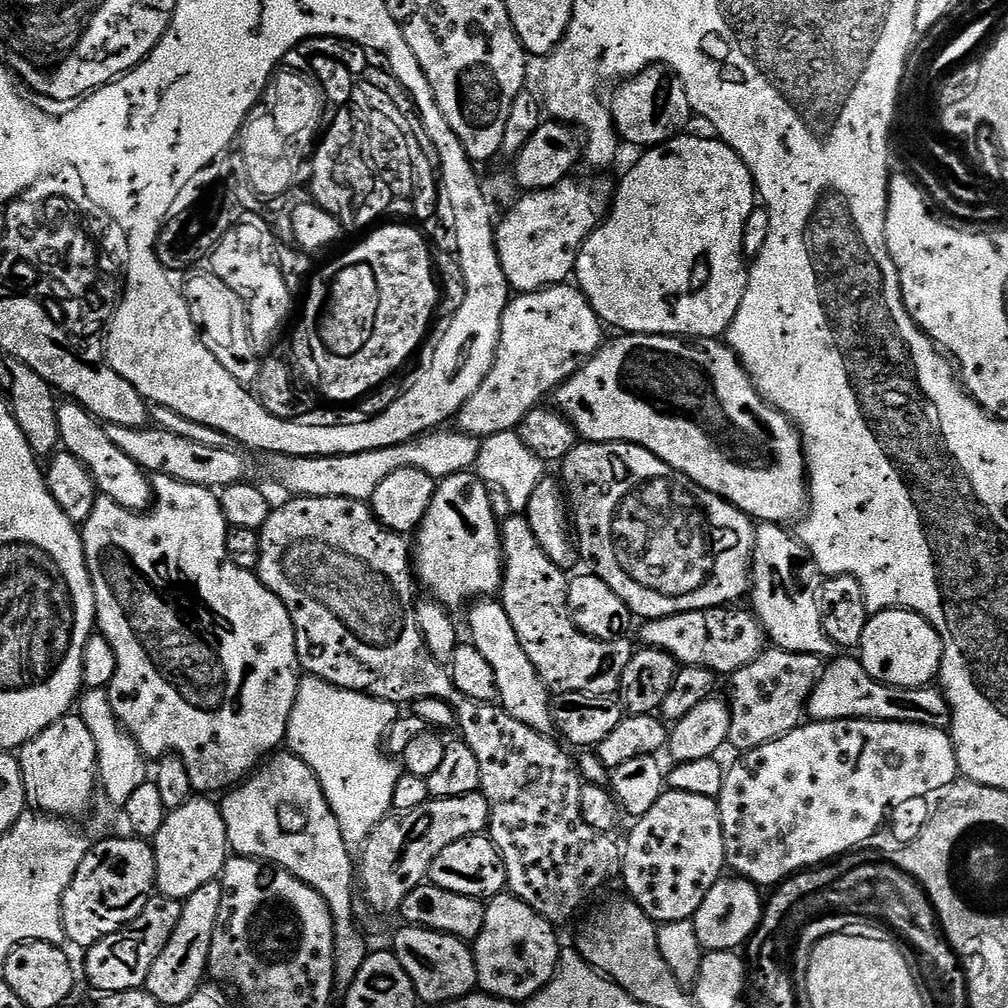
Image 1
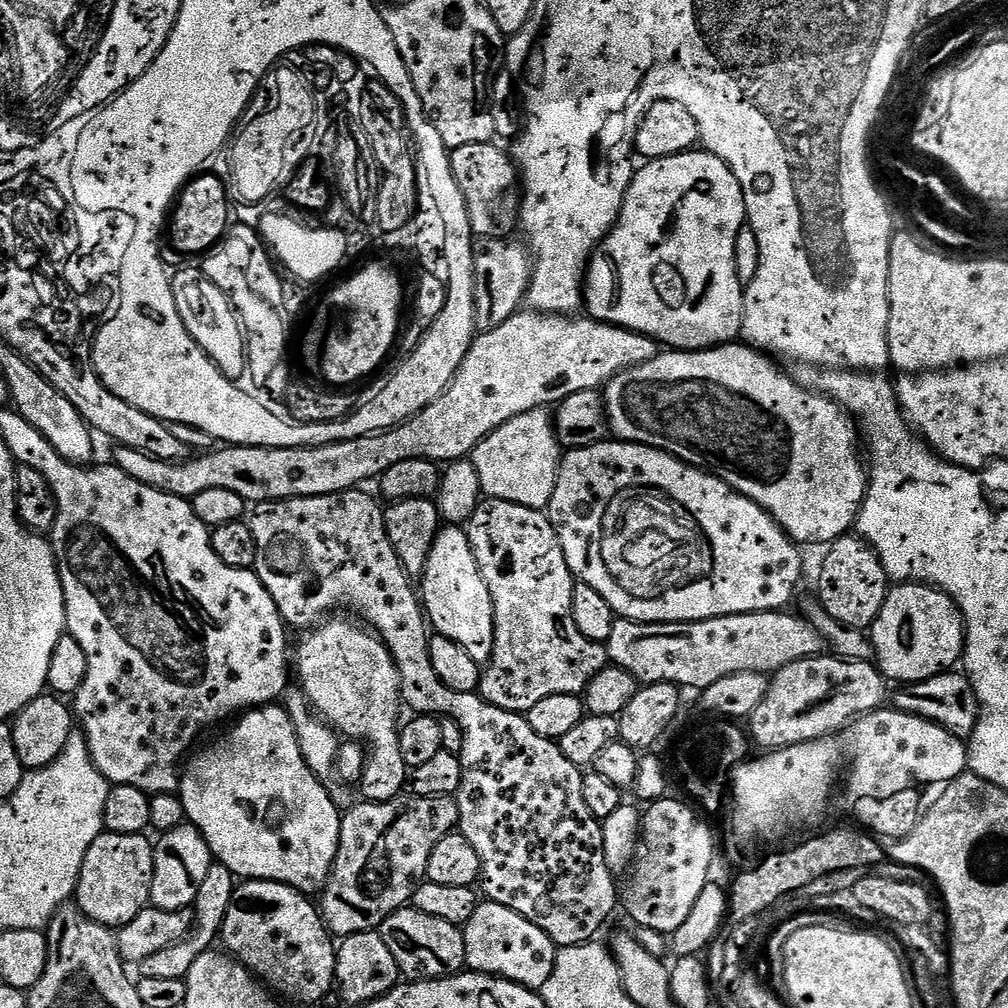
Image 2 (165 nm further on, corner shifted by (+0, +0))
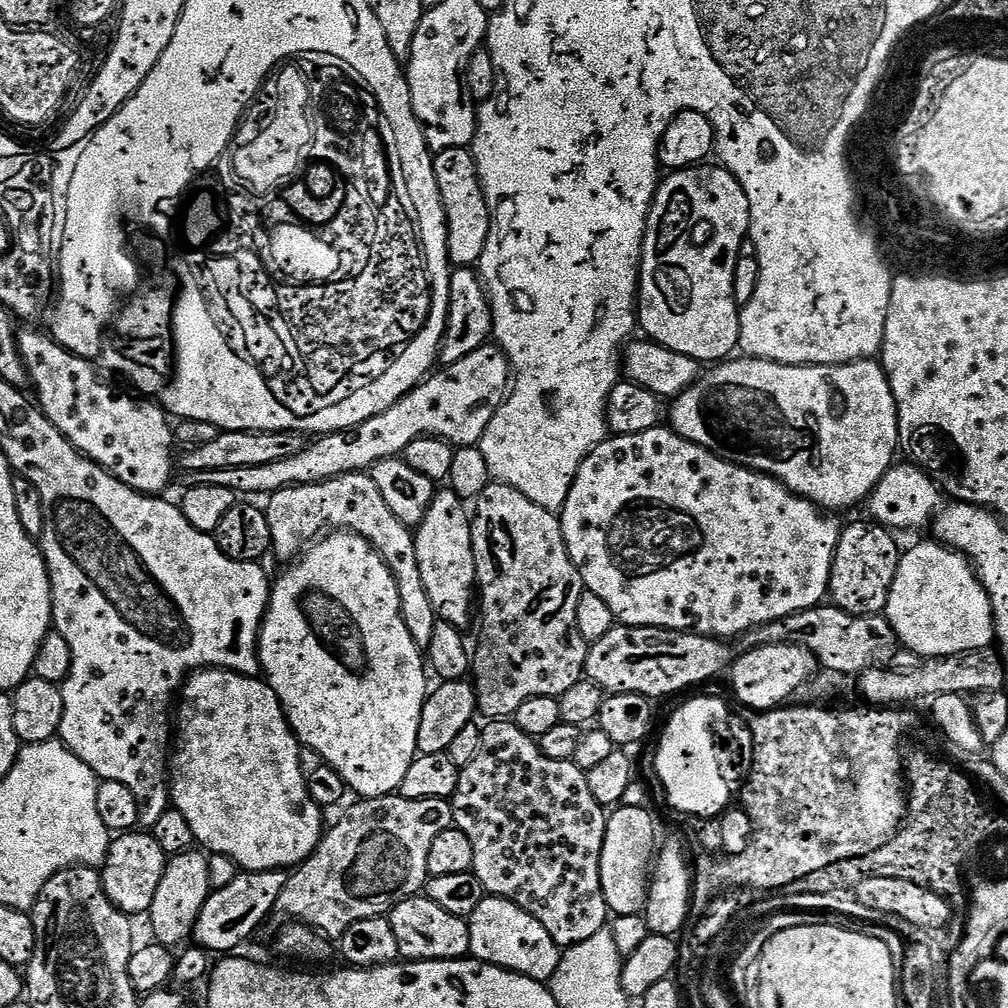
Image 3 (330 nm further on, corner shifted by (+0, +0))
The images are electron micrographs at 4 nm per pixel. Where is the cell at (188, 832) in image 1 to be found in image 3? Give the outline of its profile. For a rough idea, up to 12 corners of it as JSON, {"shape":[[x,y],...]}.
{"shape":[[208,856],[164,865],[146,913],[155,943],[183,945],[208,901]]}

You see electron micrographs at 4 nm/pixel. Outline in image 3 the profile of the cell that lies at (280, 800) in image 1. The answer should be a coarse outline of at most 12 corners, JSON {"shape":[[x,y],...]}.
{"shape":[[227,668],[178,704],[197,845],[292,870],[326,831],[278,694]]}

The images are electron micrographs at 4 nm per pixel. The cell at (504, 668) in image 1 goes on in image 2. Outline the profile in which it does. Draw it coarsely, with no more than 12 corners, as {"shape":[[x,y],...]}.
{"shape":[[441,527],[422,579],[439,635],[496,651],[494,602],[463,527]]}

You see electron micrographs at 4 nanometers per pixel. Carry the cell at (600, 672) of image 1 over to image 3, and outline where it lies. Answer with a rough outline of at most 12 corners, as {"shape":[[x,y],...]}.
{"shape":[[475,501],[479,715],[585,675],[585,586],[557,513]]}

